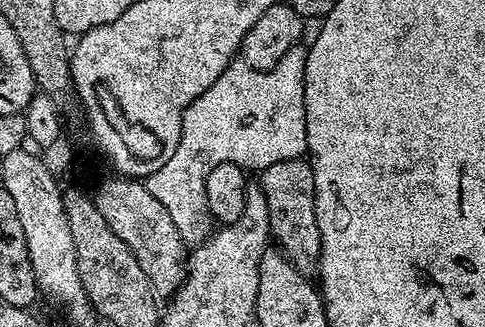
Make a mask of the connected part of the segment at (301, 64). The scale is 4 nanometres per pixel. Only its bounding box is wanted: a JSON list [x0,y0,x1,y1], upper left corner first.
[144,44,306,247]

